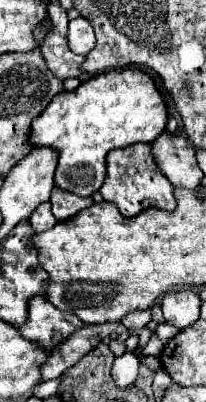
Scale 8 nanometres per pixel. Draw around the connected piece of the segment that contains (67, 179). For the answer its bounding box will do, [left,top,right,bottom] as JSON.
[30,68,166,196]

